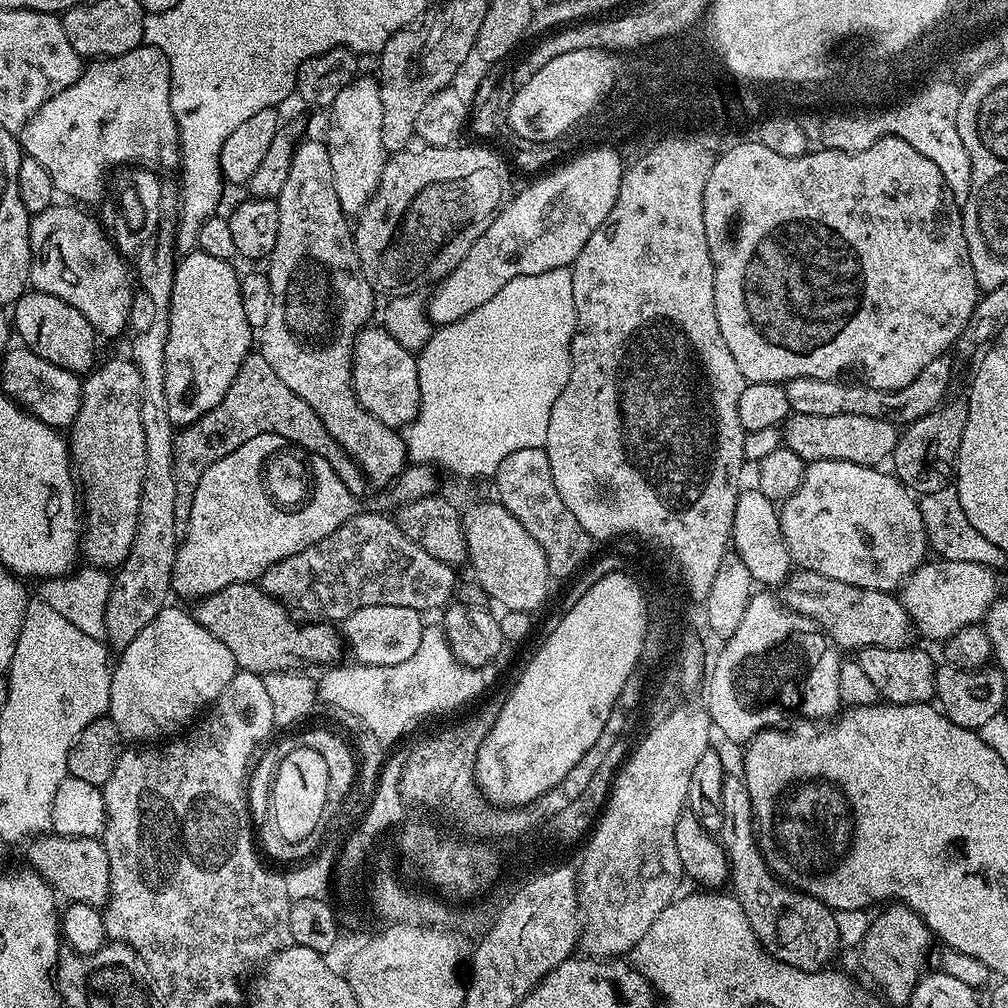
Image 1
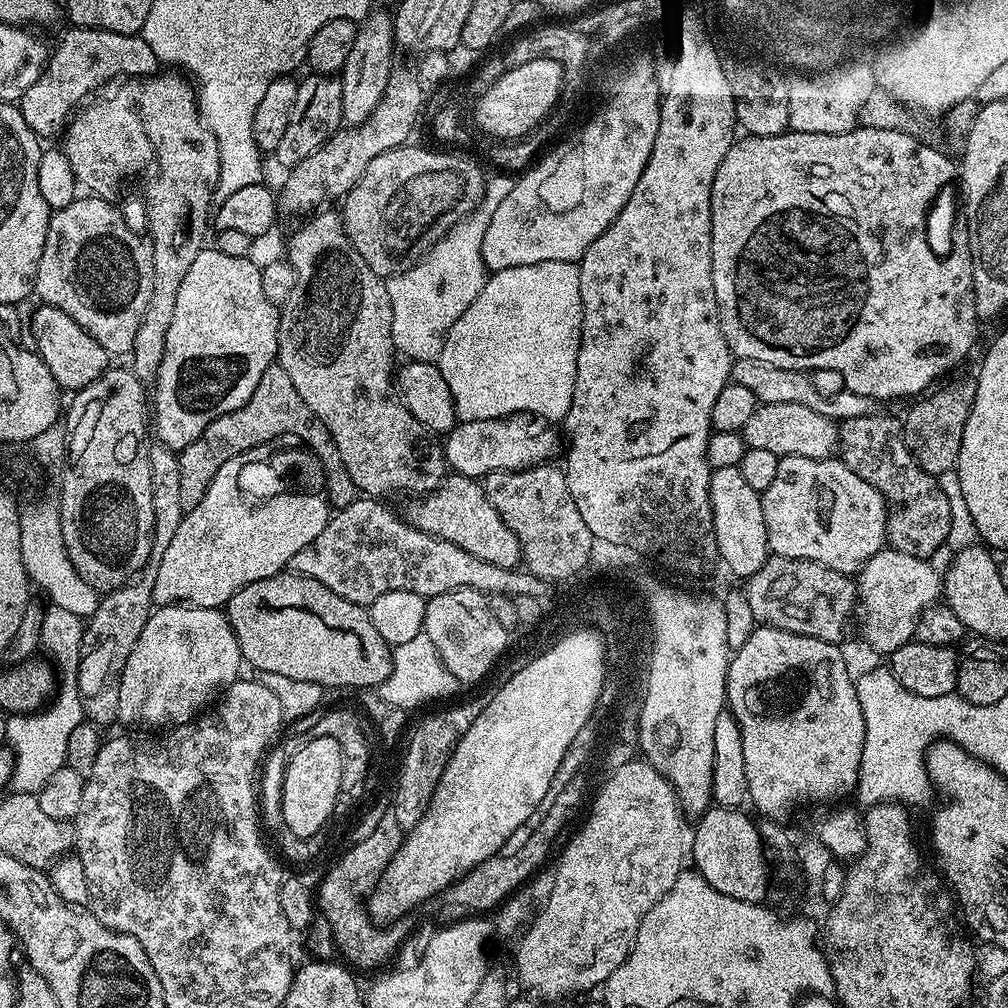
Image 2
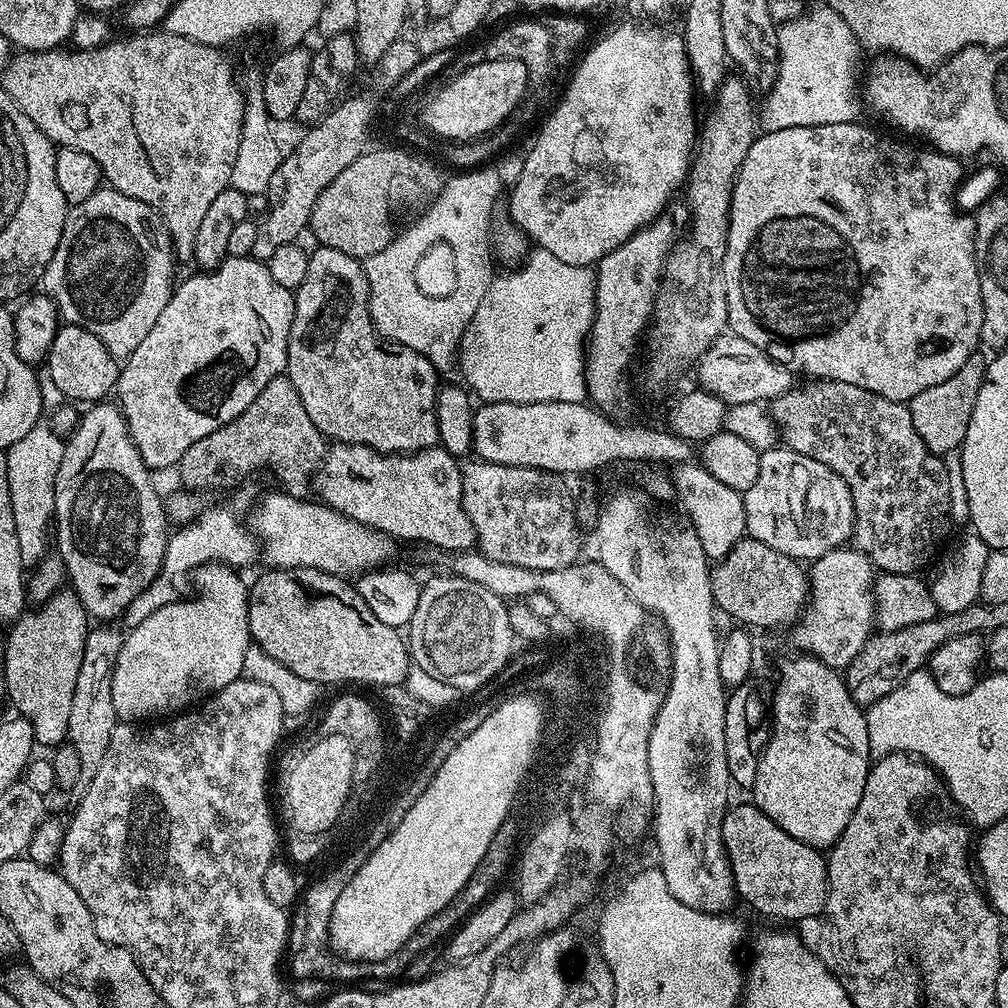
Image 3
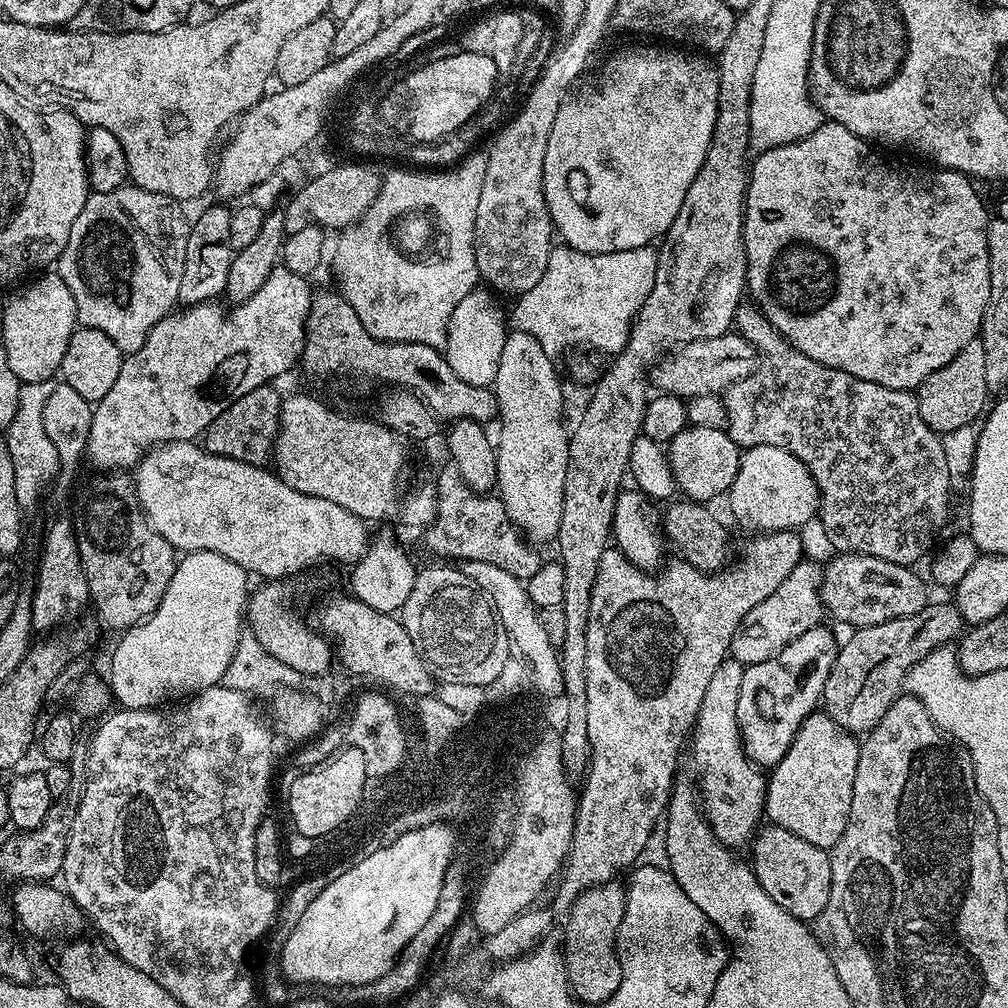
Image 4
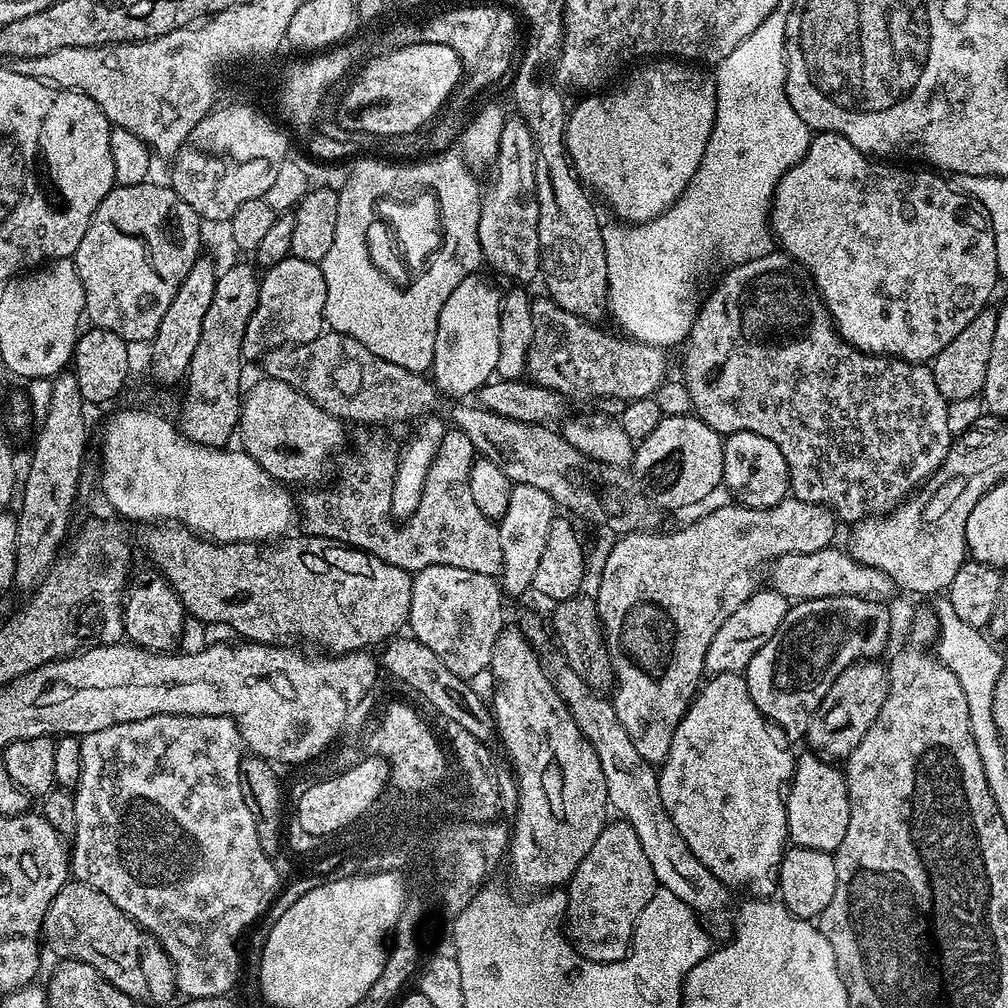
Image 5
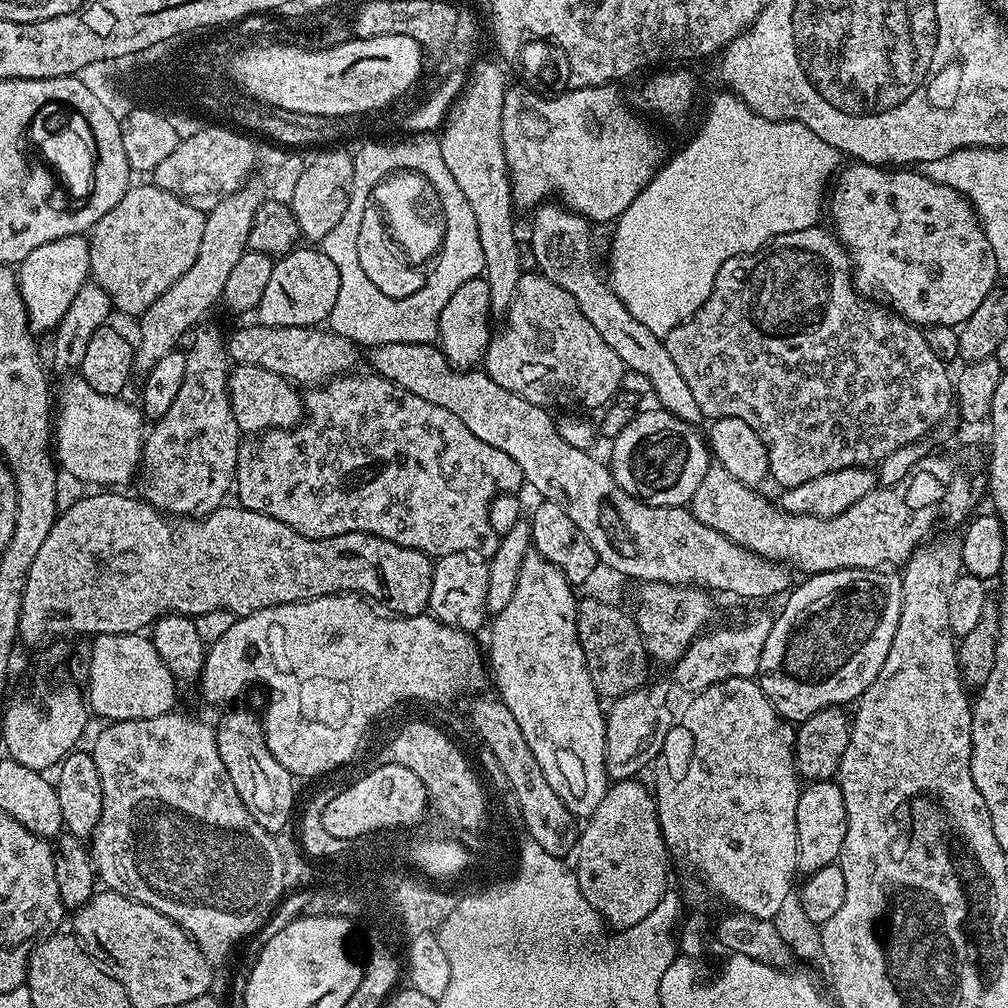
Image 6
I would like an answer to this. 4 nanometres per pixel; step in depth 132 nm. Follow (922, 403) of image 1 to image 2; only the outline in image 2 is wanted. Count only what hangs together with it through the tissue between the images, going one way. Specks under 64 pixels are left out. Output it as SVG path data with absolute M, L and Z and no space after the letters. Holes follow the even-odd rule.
M737 359L732 366L731 379L737 384L746 386L746 390L750 390L755 394L760 404L798 402L798 406L810 406L810 410L818 410L818 414L837 422L843 422L850 418L862 418L863 416L869 416L871 412L877 411L877 401L862 394L839 390L840 392L832 392L829 396L823 396L816 389L815 382L808 376L811 375L807 371L786 370L778 366L763 364L757 360Z

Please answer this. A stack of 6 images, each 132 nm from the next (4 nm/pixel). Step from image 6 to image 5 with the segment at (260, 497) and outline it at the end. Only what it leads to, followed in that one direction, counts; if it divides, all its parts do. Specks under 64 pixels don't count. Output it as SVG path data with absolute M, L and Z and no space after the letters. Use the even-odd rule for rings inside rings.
M458 430L445 431L436 448L436 457L428 471L418 508L401 523L404 524L401 528L396 525L399 523L392 514L392 479L396 473L397 453L380 448L379 442L372 436L362 437L356 444L356 452L357 456L345 462L344 477L337 482L336 488L329 492L308 490L301 500L299 497L298 512L304 515L303 531L307 535L359 548L371 556L382 558L382 562L390 562L390 566L398 566L413 574L426 570L426 566L458 566L458 570L474 570L474 574L499 577L502 570L500 529L490 518L486 518L486 514L478 511L478 506L474 506L474 497L470 494L470 470L478 453L466 434Z

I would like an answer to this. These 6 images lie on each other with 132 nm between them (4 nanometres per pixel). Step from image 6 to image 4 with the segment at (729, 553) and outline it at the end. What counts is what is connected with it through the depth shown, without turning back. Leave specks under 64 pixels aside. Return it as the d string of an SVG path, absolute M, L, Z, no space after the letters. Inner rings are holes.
M857 552L836 554L833 557L833 560L828 565L825 563L822 568L820 600L831 615L833 612L842 623L852 624L851 627L853 629L869 628L887 620L897 620L903 616L918 614L922 611L925 604L929 603L929 585L926 583L926 580L926 585L924 585L923 578L916 573L916 570L909 567L909 565L886 562L873 556L863 556Z

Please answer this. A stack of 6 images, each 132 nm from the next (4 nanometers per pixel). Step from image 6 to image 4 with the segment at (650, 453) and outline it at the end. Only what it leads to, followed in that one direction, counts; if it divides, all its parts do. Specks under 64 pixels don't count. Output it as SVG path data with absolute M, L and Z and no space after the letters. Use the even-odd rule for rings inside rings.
M706 426L683 428L666 448L676 487L693 502L712 502L708 500L715 496L723 497L727 493L728 487L734 482L734 474L738 474L741 451L725 429L710 430Z

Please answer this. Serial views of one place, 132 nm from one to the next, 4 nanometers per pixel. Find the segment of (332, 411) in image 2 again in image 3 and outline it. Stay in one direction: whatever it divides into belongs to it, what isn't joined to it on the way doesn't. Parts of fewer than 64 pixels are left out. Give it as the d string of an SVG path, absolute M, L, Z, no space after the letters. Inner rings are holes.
M323 246L315 250L308 258L306 278L294 292L294 322L290 322L286 369L289 382L298 390L302 406L306 406L306 414L310 414L310 422L329 441L361 444L375 452L407 454L437 447L436 393L442 380L436 368L418 350L385 340L376 331L368 309L364 265L357 257Z

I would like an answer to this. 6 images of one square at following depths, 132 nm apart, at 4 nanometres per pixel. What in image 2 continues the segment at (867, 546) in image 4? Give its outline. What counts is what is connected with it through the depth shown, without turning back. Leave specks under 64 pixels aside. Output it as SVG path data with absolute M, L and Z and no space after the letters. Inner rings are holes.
M883 410L871 412L862 418L850 418L839 425L839 459L858 478L870 482L874 490L884 495L888 506L886 522L887 543L902 554L914 554L928 560L939 548L943 549L950 533L950 503L942 492L937 477L931 476L916 459L904 441L902 424L899 419L887 416Z

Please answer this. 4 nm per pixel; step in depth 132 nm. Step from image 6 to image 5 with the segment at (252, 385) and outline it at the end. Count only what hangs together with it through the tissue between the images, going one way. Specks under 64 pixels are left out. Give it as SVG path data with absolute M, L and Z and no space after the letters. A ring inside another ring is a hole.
M260 378L260 381L253 386L252 389L245 391L242 396L242 403L240 405L240 423L238 425L238 440L242 443L243 451L247 452L250 458L254 458L254 462L258 462L258 466L262 466L266 470L266 474L272 477L277 482L283 482L285 485L293 486L292 484L308 484L304 486L310 486L312 482L316 482L323 478L324 471L327 470L328 466L328 454L335 450L340 444L340 439L344 436L345 425L337 416L331 416L326 414L326 410L322 410L322 406L318 406L314 402L310 402L310 398L306 398L298 390L294 390L294 386L290 386L286 382L281 380L274 380L271 378Z

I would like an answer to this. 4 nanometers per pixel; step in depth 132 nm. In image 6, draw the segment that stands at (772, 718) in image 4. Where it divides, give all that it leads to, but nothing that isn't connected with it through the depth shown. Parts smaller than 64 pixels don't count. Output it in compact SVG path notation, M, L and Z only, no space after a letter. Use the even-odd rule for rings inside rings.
M878 568L818 572L787 593L784 609L775 613L770 638L762 646L758 673L760 689L770 698L779 716L789 722L803 722L823 708L851 705L878 678L878 670L882 670L882 662L890 654L890 642L894 642L894 630L898 630L898 614L902 610L902 582L892 572L895 571Z

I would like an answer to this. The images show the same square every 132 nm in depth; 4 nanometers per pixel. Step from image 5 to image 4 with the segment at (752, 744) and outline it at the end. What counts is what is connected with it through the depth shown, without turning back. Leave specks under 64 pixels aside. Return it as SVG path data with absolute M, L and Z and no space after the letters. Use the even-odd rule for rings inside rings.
M729 658L714 670L690 733L692 764L700 779L698 796L702 801L704 819L721 844L733 850L739 850L757 835L766 816L764 799L768 789L765 773L744 753L744 739L740 737L738 694L742 690L744 669L745 665Z

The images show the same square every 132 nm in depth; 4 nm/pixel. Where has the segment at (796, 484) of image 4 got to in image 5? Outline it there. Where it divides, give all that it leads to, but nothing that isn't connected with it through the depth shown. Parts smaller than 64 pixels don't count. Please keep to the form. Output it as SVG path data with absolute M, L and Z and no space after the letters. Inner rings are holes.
M735 432L723 437L724 463L723 487L733 492L735 503L744 504L747 508L769 508L782 502L789 495L788 467L786 458L782 458L782 450L770 442L770 438L762 438L762 434L753 432Z

